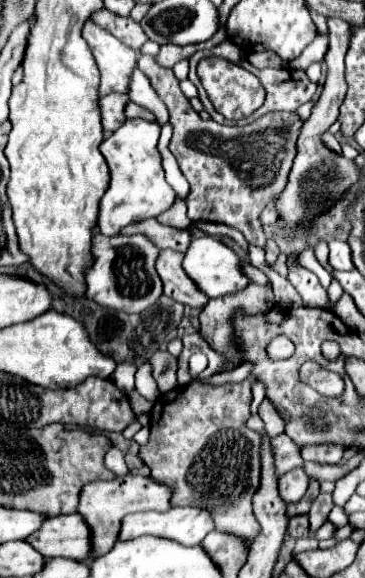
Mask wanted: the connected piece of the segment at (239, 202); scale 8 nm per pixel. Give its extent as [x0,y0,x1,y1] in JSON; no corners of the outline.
[137,55,299,249]

